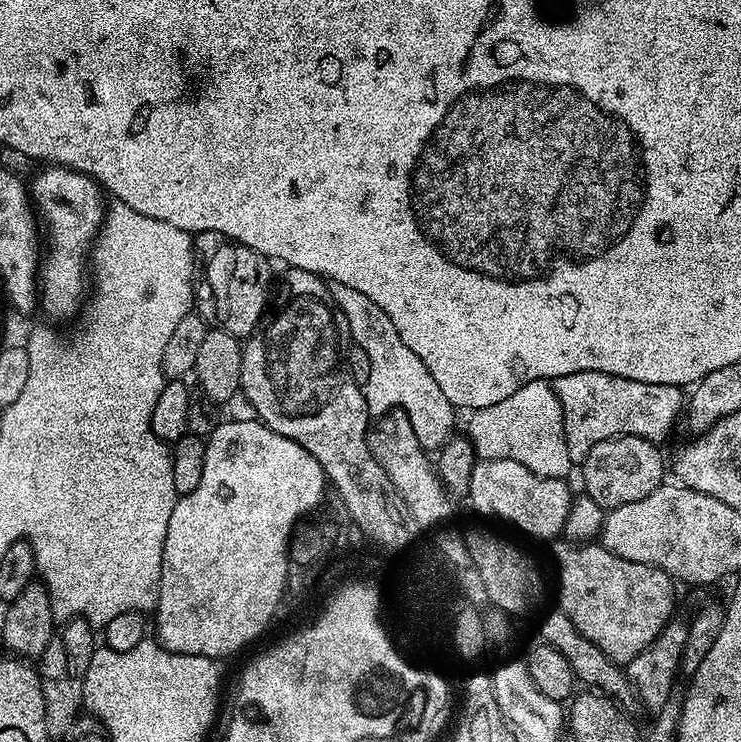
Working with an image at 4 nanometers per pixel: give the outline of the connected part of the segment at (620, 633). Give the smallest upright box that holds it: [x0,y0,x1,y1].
[556,542,677,666]

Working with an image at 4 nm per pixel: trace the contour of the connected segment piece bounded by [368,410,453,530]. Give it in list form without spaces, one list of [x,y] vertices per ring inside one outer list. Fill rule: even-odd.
[[[393,410],[377,424],[380,425],[371,429],[368,445],[374,458],[386,470],[401,505],[421,529],[436,528],[439,524],[446,523],[452,516],[453,501],[434,471],[429,453],[418,442],[410,420],[404,412]]]

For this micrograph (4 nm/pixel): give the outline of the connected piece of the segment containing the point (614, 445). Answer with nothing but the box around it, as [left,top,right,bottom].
[582,436,666,510]

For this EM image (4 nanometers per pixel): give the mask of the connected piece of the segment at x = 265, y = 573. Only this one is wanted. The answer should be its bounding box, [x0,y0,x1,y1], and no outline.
[154,419,326,658]

